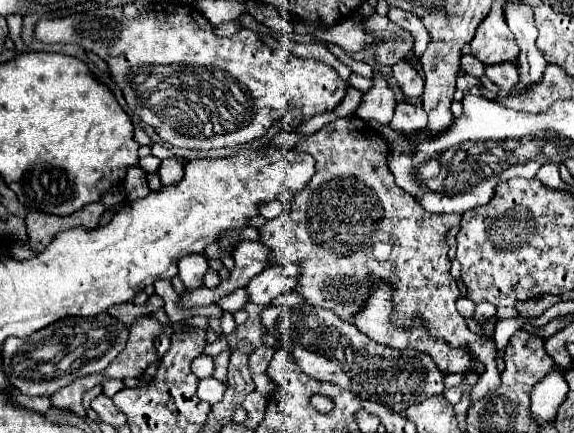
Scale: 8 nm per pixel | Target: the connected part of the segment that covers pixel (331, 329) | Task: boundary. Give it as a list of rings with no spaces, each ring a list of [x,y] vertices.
[[[269,304],[261,310],[261,324],[281,348],[291,352],[297,366],[311,378],[331,382],[351,390],[355,396],[383,402],[389,410],[403,412],[415,402],[423,402],[433,394],[445,390],[443,372],[435,366],[431,356],[417,350],[393,350],[373,342],[359,332],[351,322],[335,318],[329,310],[315,306],[277,306]]]

